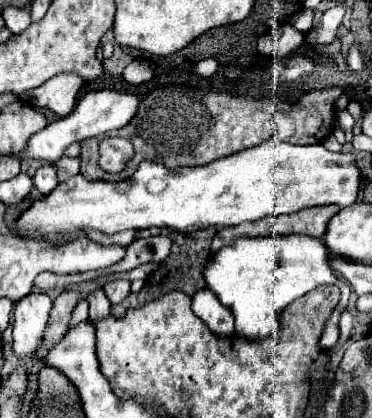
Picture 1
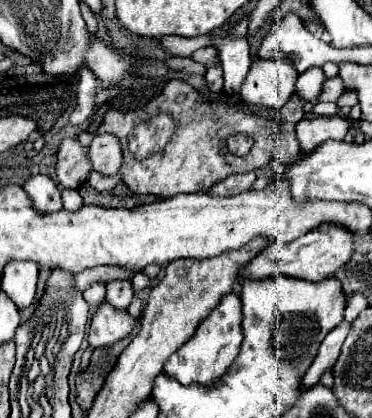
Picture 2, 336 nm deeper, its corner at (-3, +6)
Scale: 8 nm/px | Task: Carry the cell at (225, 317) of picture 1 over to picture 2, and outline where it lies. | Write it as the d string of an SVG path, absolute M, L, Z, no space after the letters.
M230 292L222 302L210 312L210 316L200 324L192 340L174 352L164 364L164 374L178 380L180 384L212 384L216 382L226 368L234 362L242 346L242 302L236 292Z

